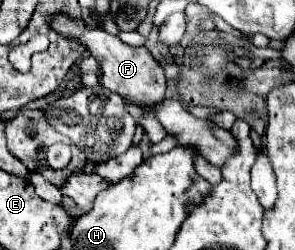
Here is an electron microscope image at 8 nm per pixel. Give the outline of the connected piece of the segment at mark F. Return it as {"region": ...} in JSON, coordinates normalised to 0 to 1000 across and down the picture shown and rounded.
{"region":[[[193,64],[173,96],[193,128],[227,136],[254,160],[268,160],[281,184],[295,184],[295,208],[342,256],[342,304],[336,304],[336,336],[390,376],[403,376],[410,392],[478,424],[485,448],[525,432],[525,416],[546,416],[559,400],[559,352],[566,352],[566,312],[553,288],[553,264],[519,232],[519,216],[478,184],[478,192],[451,192],[424,168],[410,168],[403,144],[376,144],[356,120],[295,120],[275,88],[247,88],[234,72]]]}

